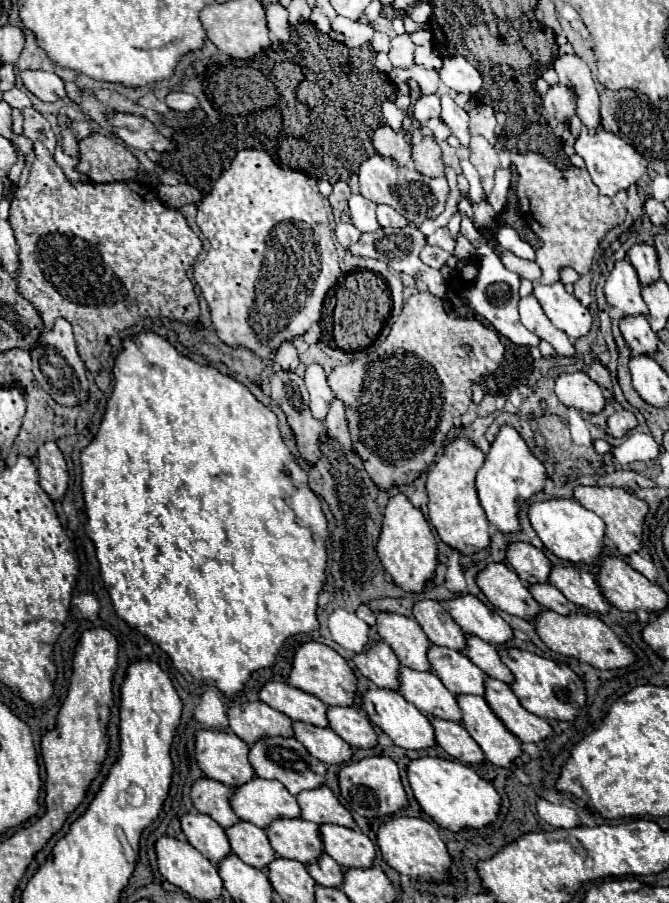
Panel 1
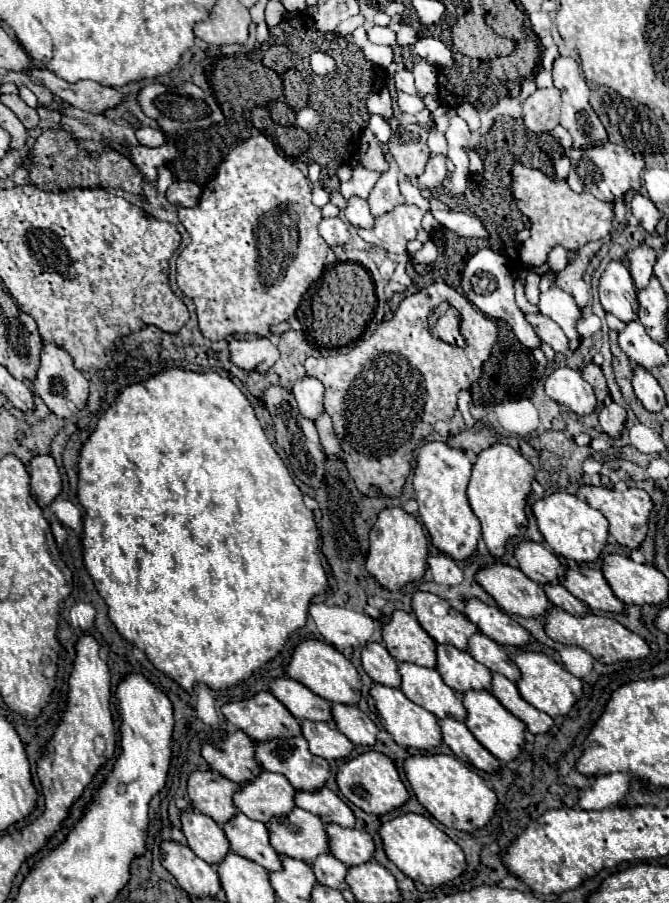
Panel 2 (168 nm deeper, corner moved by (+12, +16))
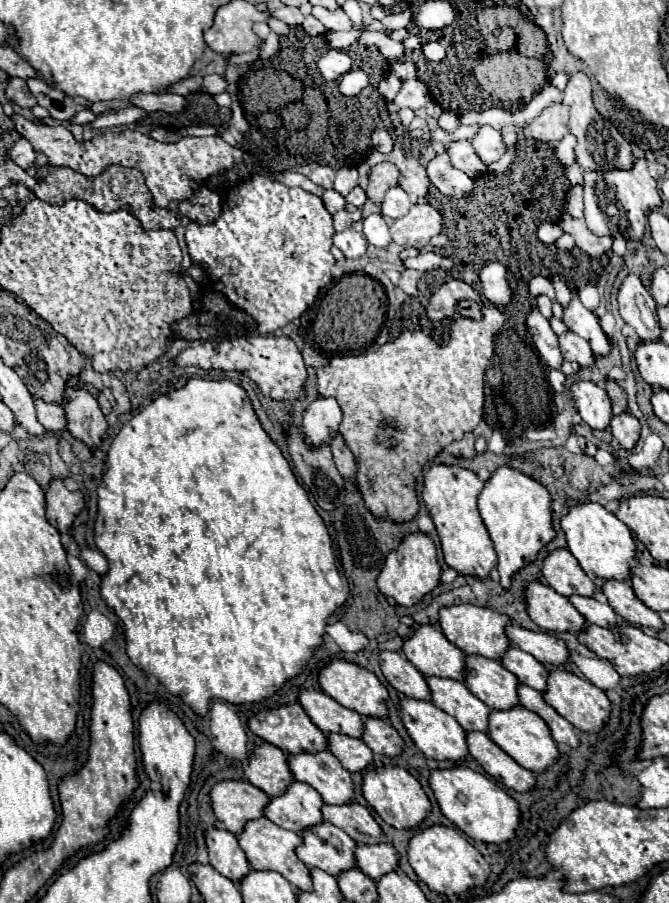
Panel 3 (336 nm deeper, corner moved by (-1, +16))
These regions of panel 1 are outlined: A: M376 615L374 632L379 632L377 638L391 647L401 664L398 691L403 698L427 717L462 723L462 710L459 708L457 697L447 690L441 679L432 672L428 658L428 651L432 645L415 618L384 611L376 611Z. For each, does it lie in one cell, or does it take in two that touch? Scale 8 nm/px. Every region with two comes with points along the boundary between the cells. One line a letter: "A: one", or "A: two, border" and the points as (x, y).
A: two, border (401, 667), (406, 666), (421, 671), (431, 671)

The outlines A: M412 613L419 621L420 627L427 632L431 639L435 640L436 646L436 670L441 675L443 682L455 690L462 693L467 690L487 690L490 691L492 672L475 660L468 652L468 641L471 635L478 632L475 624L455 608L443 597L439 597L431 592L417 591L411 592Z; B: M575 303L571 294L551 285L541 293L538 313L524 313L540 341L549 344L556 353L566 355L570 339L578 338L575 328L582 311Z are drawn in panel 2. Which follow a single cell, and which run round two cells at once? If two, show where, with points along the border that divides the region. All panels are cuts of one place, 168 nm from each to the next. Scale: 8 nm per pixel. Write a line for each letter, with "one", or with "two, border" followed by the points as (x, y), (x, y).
A: two, border (437, 643), (450, 643), (467, 651)
B: two, border (538, 313), (548, 315), (569, 339)

